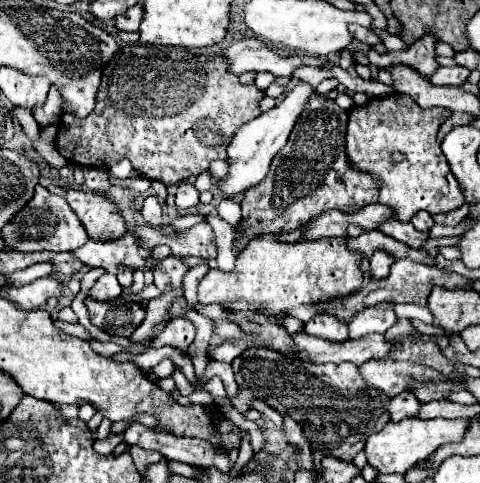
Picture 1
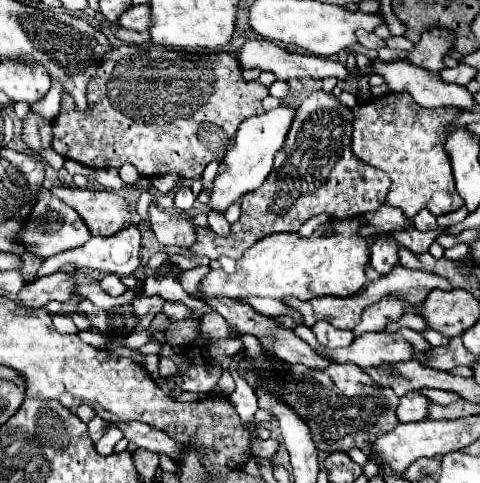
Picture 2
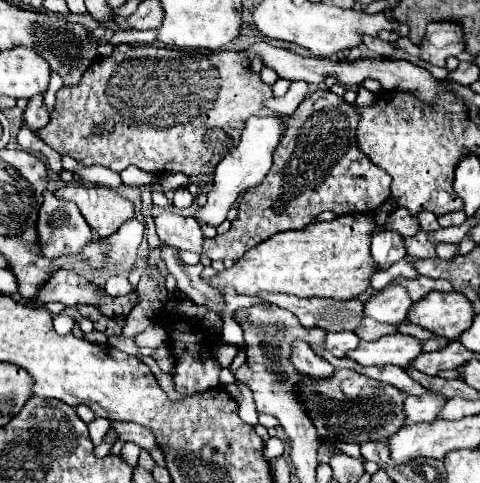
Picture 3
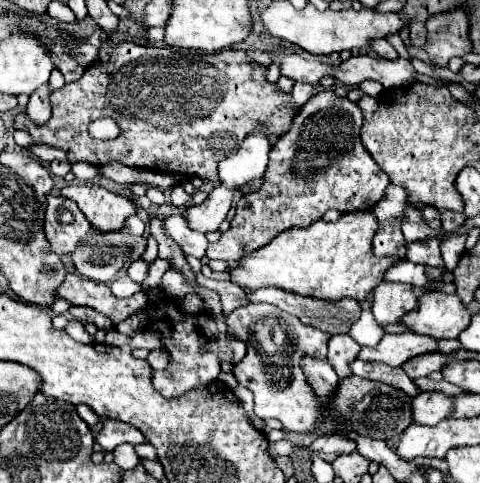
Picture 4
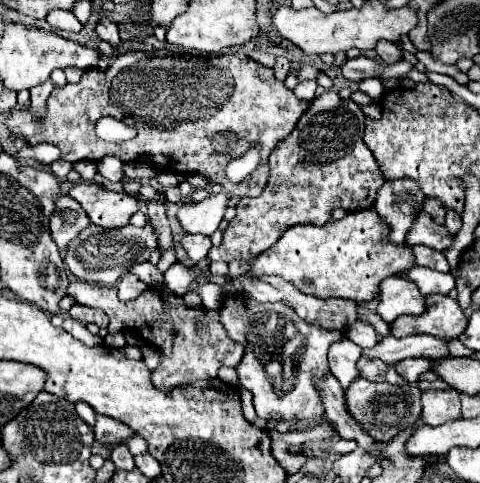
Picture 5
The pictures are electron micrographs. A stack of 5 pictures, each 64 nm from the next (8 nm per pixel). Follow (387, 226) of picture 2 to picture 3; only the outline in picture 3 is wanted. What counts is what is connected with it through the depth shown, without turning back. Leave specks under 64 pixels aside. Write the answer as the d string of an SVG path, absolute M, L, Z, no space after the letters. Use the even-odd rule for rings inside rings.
M398 208L394 214L390 214L390 220L386 226L400 232L402 236L416 236L416 232L422 230L418 216L412 216L406 208Z

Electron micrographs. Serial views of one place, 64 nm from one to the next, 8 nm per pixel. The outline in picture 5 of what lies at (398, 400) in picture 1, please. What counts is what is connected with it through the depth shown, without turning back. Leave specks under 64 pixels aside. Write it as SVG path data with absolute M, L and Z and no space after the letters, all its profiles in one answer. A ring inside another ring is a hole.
M428 390L422 394L422 422L440 426L460 416L460 392L456 390Z

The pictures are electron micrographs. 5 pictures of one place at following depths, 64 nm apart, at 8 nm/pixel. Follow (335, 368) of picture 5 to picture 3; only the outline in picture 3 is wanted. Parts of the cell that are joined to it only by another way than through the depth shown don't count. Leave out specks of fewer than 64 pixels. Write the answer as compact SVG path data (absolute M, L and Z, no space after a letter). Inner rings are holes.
M328 332L326 334L326 350L336 358L344 358L346 352L354 350L358 344L358 336L354 332Z

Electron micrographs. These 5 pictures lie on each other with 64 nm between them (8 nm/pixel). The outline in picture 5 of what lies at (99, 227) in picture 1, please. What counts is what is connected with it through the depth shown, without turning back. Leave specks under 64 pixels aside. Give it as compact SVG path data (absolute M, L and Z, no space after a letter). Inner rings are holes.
M80 182L68 192L88 212L92 224L102 228L120 228L130 222L130 216L138 210L138 198L106 190L94 182Z

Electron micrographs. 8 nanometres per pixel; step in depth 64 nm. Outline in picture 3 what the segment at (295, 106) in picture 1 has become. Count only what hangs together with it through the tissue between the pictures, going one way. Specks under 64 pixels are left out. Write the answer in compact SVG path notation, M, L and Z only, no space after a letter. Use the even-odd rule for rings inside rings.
M252 116L246 122L246 128L242 132L242 140L240 140L236 152L224 156L216 166L214 186L208 192L208 202L200 210L196 210L196 214L194 214L194 218L200 226L202 224L208 224L208 226L214 226L214 228L220 226L226 220L226 214L232 208L232 204L238 200L238 196L244 190L248 190L252 186L258 186L264 180L264 176L268 174L268 170L272 166L272 152L280 142L282 130L284 130L284 126L276 118Z

